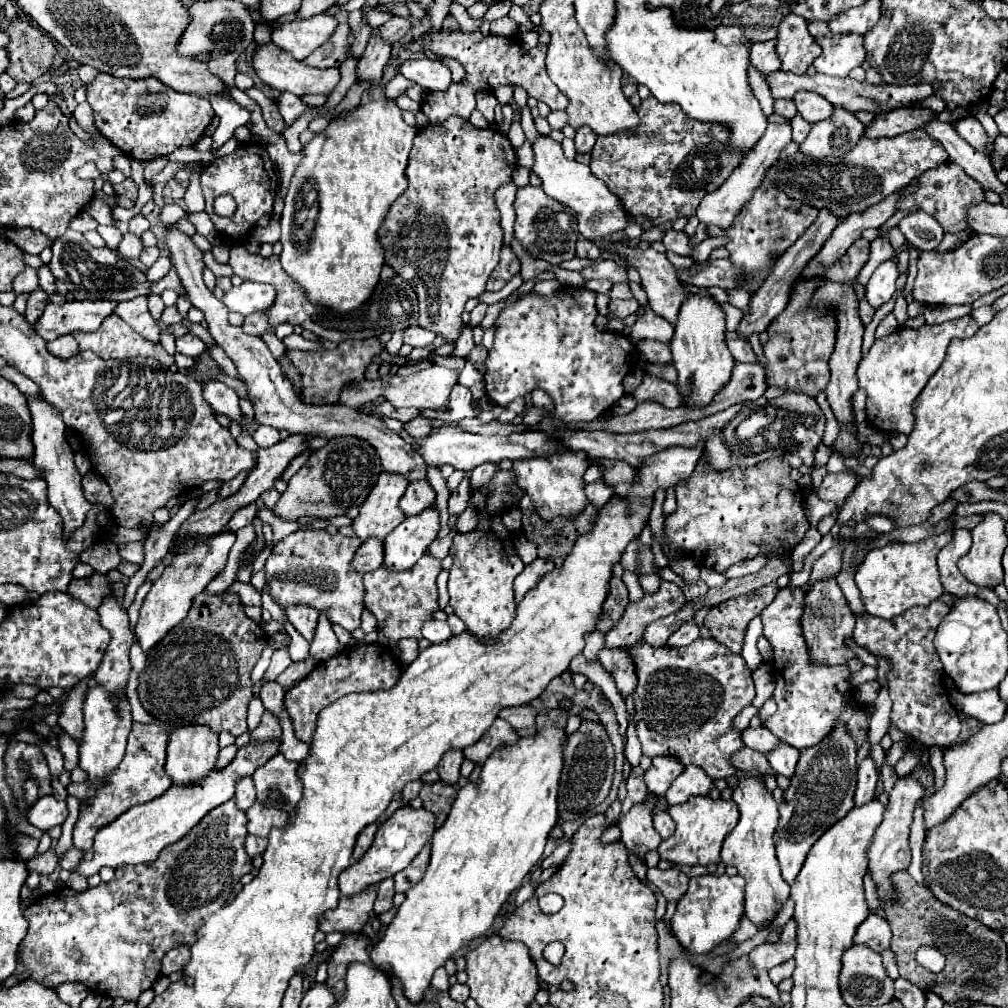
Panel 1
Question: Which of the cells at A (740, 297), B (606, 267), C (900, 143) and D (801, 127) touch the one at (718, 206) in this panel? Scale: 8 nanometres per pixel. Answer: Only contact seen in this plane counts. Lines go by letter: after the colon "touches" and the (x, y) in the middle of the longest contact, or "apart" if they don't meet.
A: apart
B: apart
C: touches (768, 168)
D: touches (791, 130)

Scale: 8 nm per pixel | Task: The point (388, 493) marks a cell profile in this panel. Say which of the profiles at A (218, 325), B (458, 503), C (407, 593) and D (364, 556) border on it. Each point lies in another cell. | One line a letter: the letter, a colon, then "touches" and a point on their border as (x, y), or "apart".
A: touches (397, 473)
B: apart
C: apart
D: touches (372, 536)

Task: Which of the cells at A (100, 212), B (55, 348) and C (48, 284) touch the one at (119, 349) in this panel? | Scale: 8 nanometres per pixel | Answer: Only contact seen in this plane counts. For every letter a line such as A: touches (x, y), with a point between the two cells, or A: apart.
A: apart
B: touches (76, 341)
C: apart

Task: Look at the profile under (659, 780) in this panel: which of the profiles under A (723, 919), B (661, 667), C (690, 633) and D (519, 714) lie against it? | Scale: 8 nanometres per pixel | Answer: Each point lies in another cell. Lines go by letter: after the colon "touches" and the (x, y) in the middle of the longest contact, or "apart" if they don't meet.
A: apart
B: touches (671, 756)
C: apart
D: apart

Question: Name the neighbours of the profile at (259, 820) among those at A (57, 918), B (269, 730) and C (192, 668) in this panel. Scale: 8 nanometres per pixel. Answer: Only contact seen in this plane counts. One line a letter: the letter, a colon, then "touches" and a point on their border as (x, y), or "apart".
A: touches (247, 823)
B: apart
C: apart

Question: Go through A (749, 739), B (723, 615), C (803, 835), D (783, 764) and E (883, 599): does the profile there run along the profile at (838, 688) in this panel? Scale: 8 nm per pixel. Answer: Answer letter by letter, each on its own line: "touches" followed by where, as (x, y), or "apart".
A: touches (771, 732)
B: touches (770, 602)
C: touches (831, 731)
D: touches (790, 745)
E: apart

